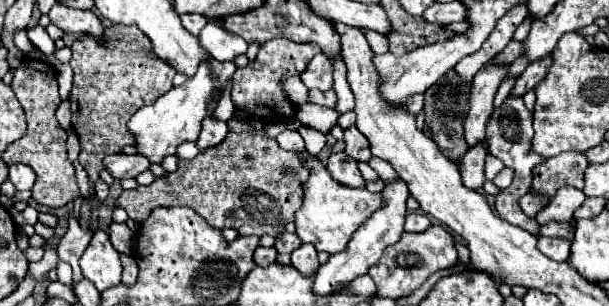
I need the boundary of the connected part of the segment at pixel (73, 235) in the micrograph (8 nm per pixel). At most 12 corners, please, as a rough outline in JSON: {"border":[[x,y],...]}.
{"border":[[70,216],[68,232],[58,244],[60,260],[74,270],[82,278],[78,260],[88,248],[92,230],[84,230]]}

